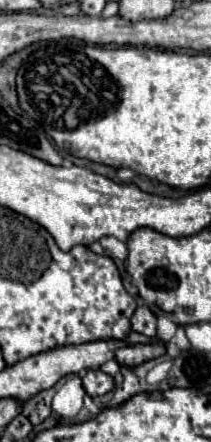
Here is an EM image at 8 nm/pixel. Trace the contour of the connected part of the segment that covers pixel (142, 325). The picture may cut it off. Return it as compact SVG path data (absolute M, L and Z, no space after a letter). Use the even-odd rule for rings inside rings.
M139 307L135 311L135 315L131 317L131 325L133 325L133 331L137 331L145 337L153 339L157 335L157 319L147 307Z

